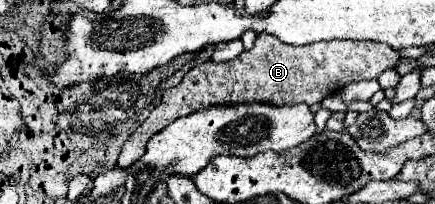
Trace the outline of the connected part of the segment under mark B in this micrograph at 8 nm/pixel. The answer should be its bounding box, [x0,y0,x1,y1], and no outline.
[117,34,399,168]

